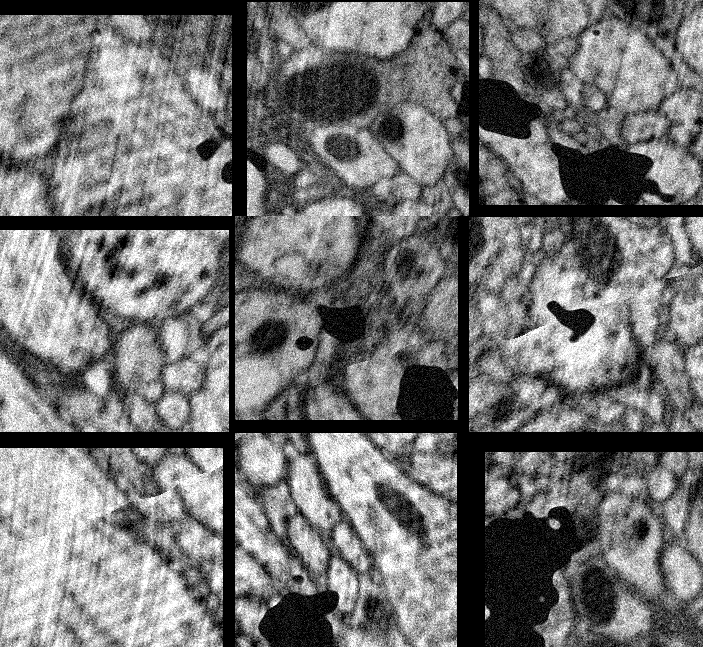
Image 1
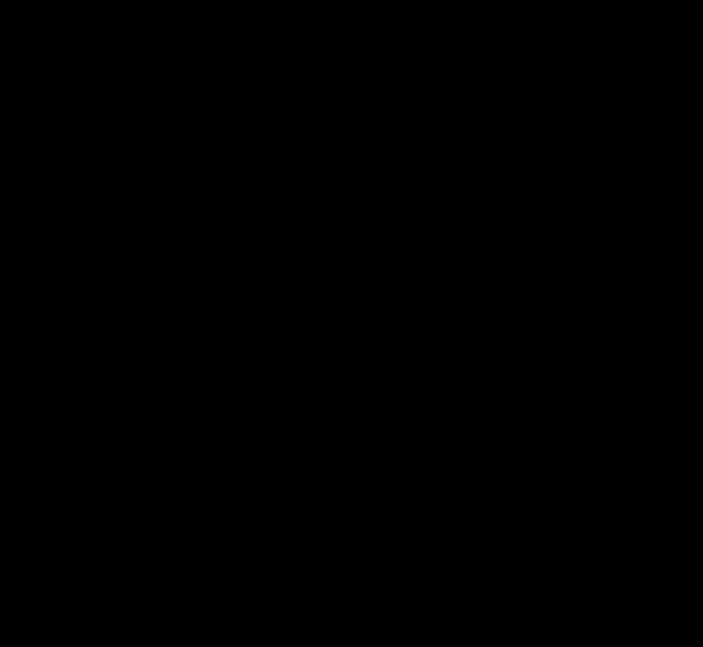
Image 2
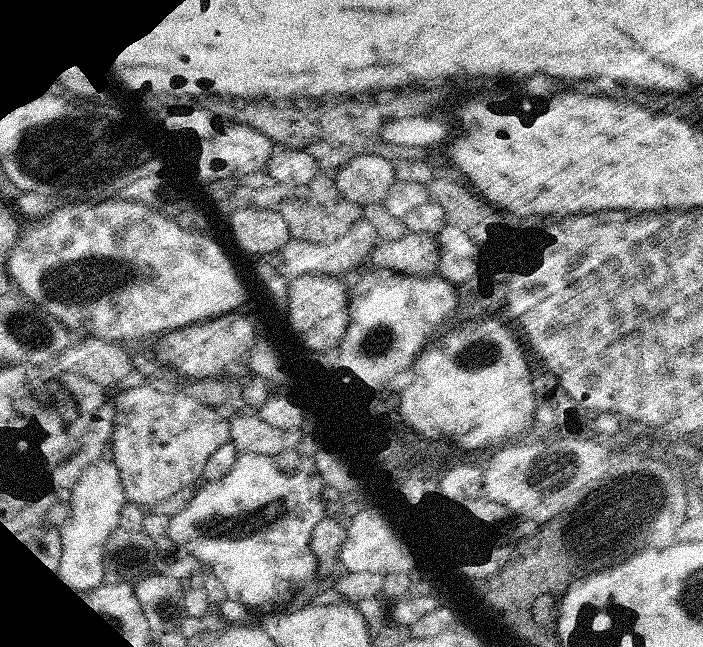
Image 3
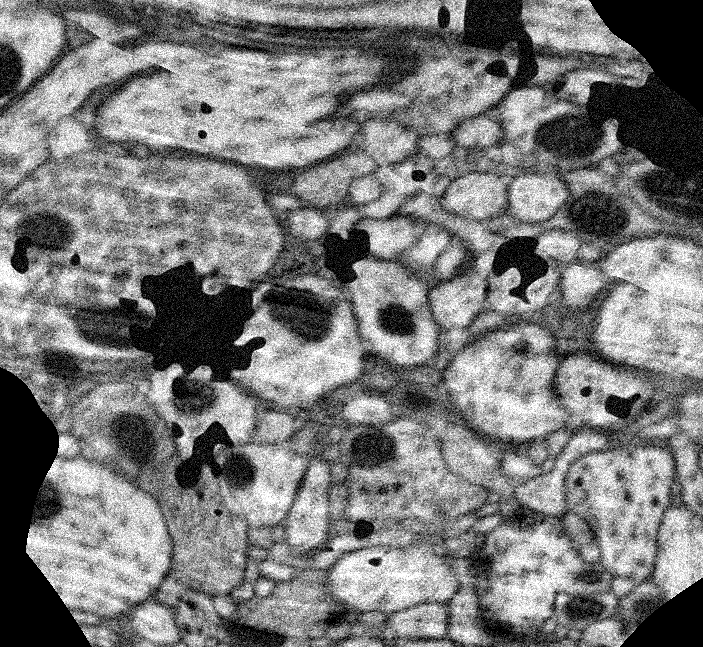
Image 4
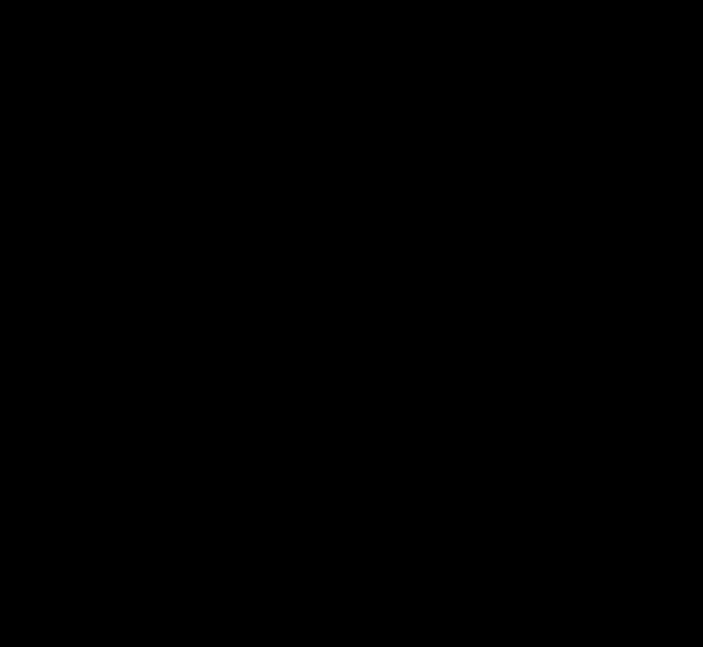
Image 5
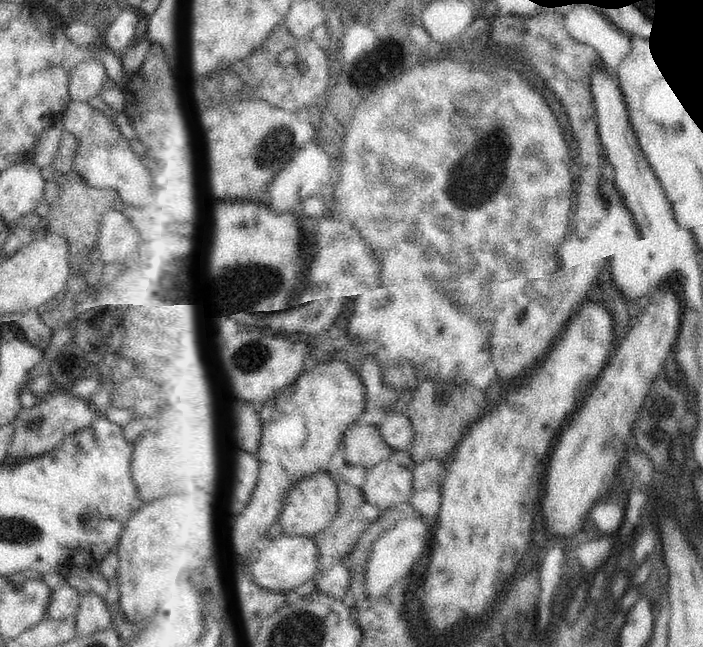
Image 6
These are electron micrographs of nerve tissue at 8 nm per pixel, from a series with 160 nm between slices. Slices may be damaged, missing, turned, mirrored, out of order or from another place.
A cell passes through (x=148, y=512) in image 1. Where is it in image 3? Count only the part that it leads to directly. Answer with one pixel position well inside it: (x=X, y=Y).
(x=365, y=179)

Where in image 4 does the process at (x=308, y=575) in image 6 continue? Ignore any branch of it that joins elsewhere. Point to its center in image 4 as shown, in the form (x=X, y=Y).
(x=533, y=196)

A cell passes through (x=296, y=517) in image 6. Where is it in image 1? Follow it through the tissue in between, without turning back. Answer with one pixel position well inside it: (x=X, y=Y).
(x=306, y=542)

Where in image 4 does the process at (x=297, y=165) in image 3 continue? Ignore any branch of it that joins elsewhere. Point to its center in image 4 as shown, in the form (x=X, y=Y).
(x=478, y=131)

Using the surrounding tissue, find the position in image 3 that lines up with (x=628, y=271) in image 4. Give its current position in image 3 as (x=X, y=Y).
(x=122, y=243)

